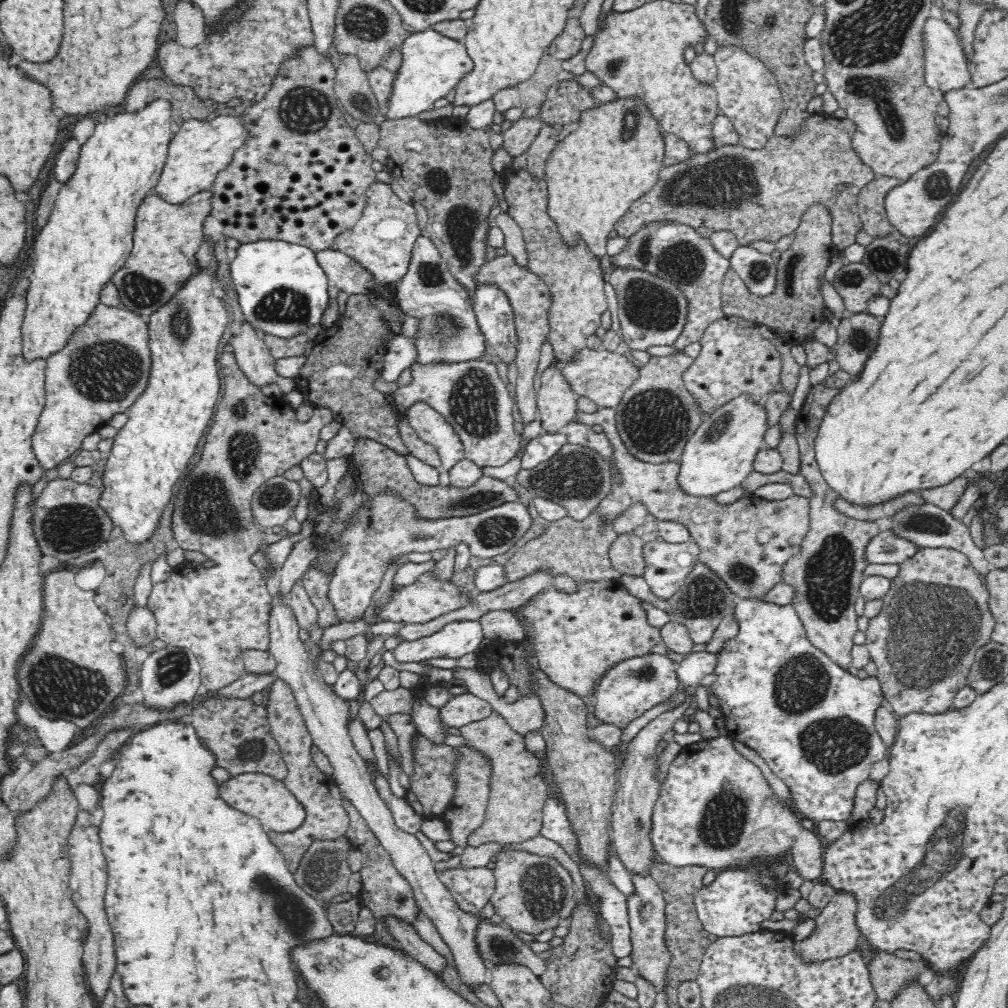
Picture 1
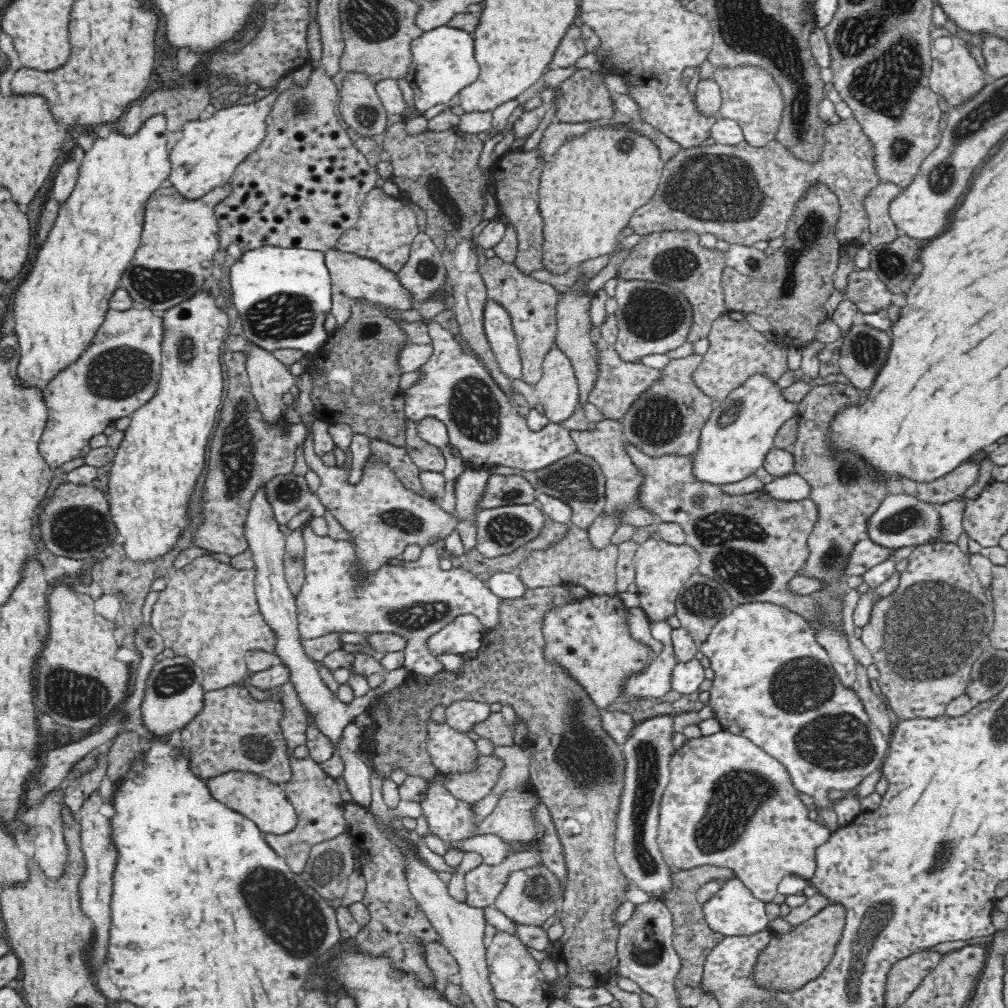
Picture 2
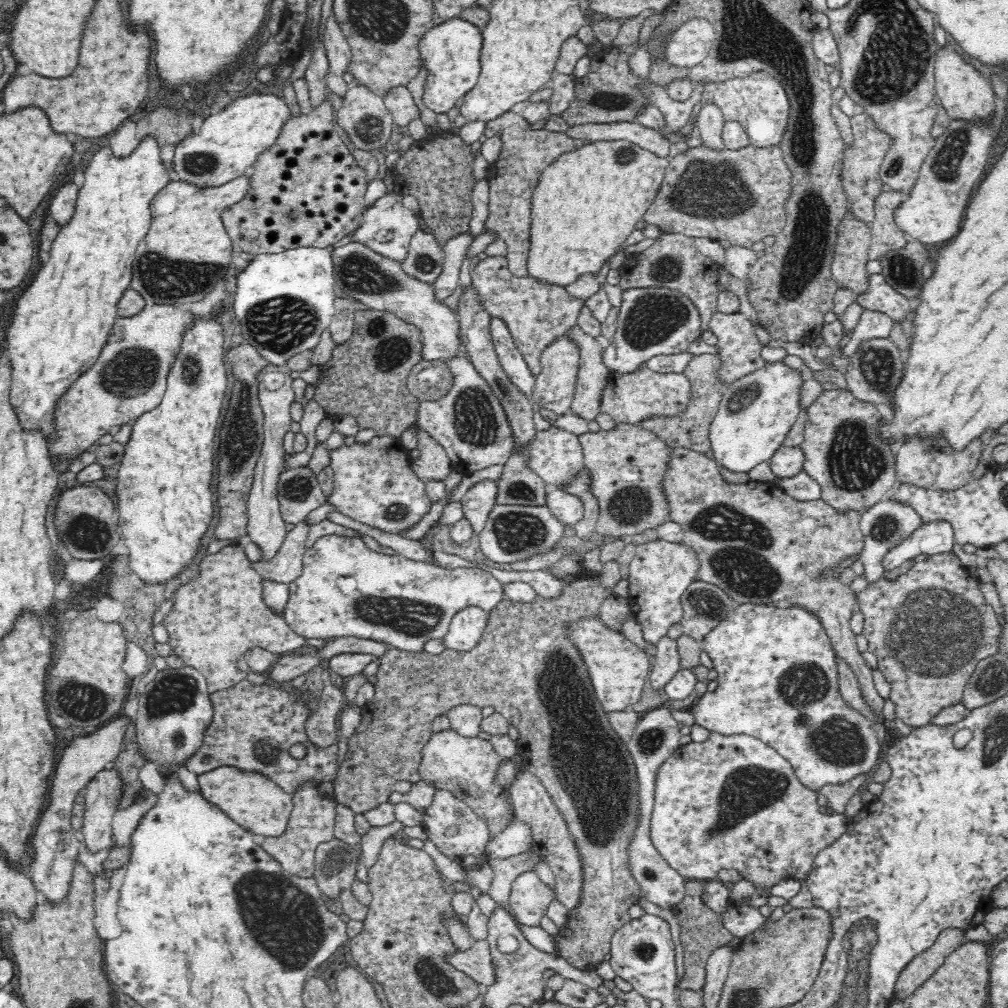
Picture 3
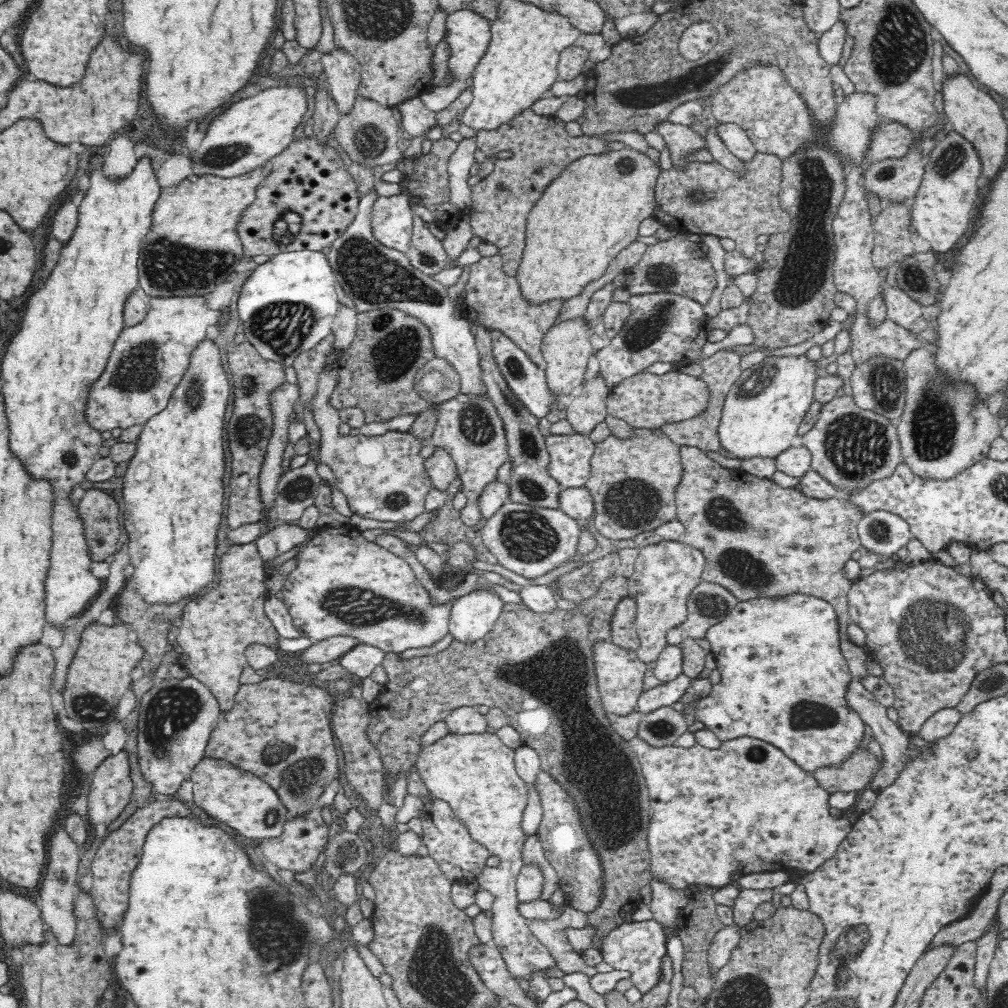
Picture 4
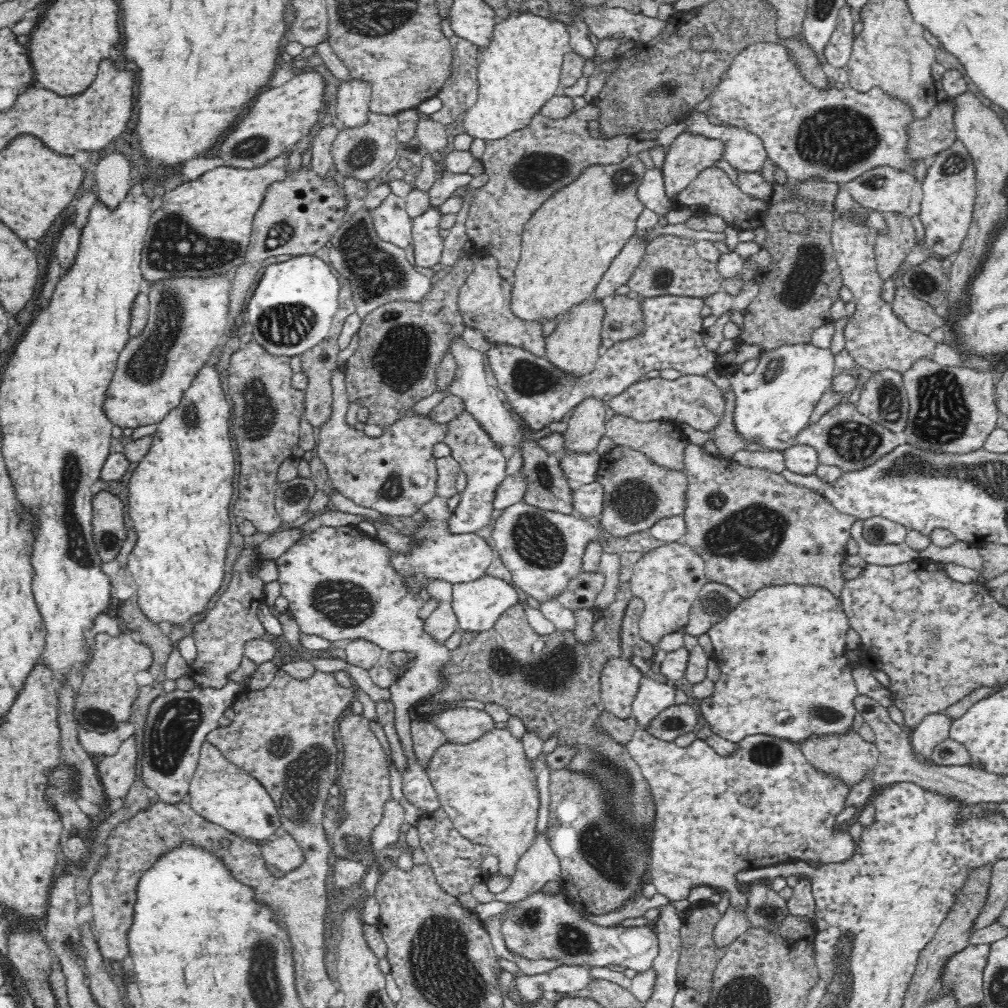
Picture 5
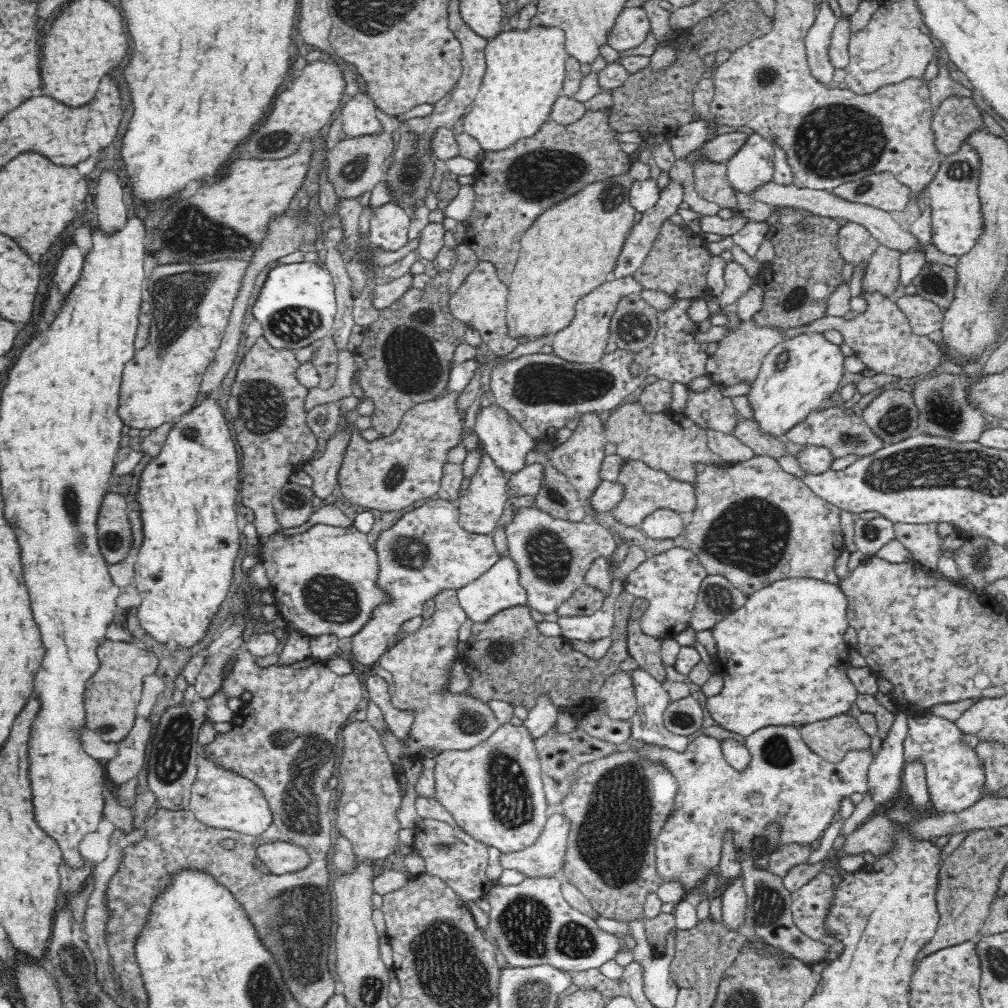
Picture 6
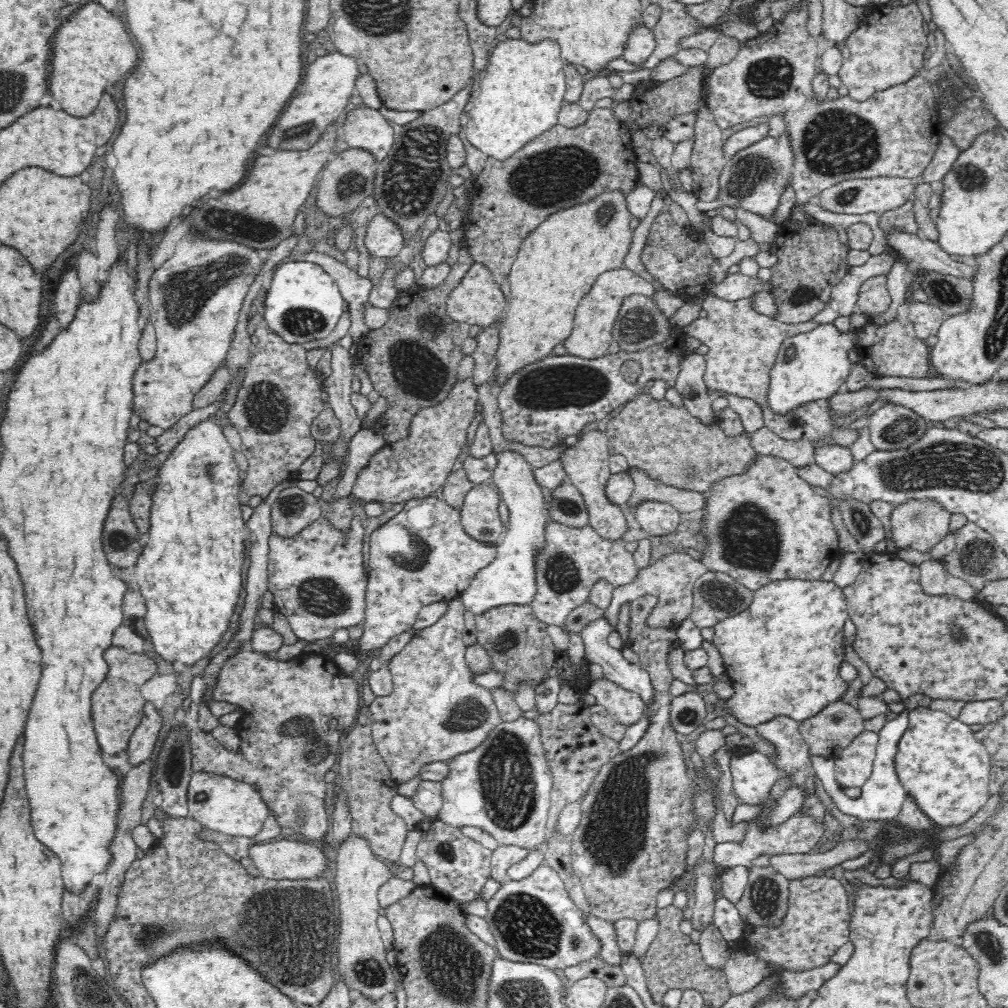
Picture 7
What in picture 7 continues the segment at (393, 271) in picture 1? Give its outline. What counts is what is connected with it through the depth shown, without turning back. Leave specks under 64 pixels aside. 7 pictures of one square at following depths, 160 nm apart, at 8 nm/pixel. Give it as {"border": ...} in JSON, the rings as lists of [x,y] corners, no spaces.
{"border":[[[380,214],[374,216],[368,224],[365,244],[372,260],[378,264],[389,257],[400,254],[404,239],[398,227]]]}

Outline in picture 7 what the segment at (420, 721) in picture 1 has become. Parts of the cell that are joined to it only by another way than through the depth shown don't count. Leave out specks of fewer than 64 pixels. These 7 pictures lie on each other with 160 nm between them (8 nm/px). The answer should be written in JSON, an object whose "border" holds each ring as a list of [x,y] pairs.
{"border":[[[522,714],[512,722],[500,721],[480,747],[446,763],[450,776],[441,782],[443,808],[437,817],[440,821],[457,829],[476,826],[493,836],[500,845],[514,845],[525,850],[543,847],[551,811],[553,778],[541,740],[541,727],[534,714]]]}

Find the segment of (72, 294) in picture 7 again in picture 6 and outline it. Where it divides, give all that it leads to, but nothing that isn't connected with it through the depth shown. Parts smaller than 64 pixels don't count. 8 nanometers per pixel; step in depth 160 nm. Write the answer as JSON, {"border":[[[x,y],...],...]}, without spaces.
{"border":[[[68,246],[64,250],[64,254],[58,262],[58,270],[54,274],[54,282],[56,282],[56,288],[62,296],[62,300],[66,300],[70,296],[76,282],[80,280],[82,264],[84,264],[84,256],[80,254],[80,250],[76,246]]]}

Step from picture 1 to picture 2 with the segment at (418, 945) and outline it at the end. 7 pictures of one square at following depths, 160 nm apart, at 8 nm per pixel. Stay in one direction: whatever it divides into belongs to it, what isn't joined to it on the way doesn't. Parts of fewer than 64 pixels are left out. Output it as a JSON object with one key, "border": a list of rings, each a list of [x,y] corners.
{"border":[[[438,942],[427,945],[426,958],[428,967],[432,969],[432,973],[436,975],[436,981],[438,981],[438,986],[435,989],[444,996],[448,979],[457,978],[460,965],[454,955],[442,943]]]}

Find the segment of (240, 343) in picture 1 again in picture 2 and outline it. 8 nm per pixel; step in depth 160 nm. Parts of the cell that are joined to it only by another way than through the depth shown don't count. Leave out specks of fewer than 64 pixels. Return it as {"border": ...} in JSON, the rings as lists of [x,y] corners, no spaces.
{"border":[[[248,344],[246,370],[249,374],[252,394],[257,400],[264,424],[279,425],[288,405],[282,400],[286,392],[295,386],[296,377],[273,353]]]}

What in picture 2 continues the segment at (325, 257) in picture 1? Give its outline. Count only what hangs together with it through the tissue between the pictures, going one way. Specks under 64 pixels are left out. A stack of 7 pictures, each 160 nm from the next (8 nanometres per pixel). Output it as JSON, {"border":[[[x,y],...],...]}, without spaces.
{"border":[[[335,248],[325,252],[328,270],[332,277],[333,292],[345,294],[353,301],[364,298],[369,304],[378,304],[386,309],[407,313],[408,310],[416,310],[420,302],[412,297],[408,287],[396,276],[396,272],[388,269],[372,258],[365,258],[363,255],[346,253]]]}

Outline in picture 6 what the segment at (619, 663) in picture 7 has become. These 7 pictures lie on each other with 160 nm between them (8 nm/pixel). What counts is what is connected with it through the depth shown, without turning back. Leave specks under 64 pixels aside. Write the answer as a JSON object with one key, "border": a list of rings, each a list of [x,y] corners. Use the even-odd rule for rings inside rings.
{"border":[[[614,579],[609,592],[604,596],[602,606],[594,614],[558,617],[557,623],[562,630],[562,636],[580,642],[598,642],[604,636],[610,636],[615,622],[615,604],[623,591],[624,582]],[[636,669],[627,672],[630,681],[634,686],[635,696],[639,706],[634,716],[629,719],[631,722],[631,734],[627,745],[632,743],[644,743],[644,745],[660,746],[673,749],[676,752],[686,752],[689,743],[688,737],[674,735],[666,729],[664,714],[671,703],[668,692],[663,688],[663,683],[656,681],[648,672]]]}

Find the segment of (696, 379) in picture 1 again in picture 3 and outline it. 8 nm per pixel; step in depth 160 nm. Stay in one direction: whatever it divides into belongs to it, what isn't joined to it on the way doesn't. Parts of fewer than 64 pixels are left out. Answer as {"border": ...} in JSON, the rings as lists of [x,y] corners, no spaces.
{"border":[[[716,312],[710,318],[709,330],[717,337],[718,349],[717,354],[722,357],[723,366],[720,368],[720,379],[724,379],[724,384],[728,386],[731,382],[758,370],[764,363],[760,356],[762,345],[758,341],[758,337],[753,325],[742,314],[742,312],[736,312],[735,314],[722,314],[722,312]]]}

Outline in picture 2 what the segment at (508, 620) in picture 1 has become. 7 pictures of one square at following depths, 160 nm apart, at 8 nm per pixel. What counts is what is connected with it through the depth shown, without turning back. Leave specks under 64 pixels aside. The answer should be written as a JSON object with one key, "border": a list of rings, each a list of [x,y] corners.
{"border":[[[311,528],[304,529],[304,550],[303,550],[303,560],[305,561],[305,579],[302,583],[302,586],[299,588],[299,591],[295,594],[296,600],[296,618],[297,618],[297,629],[299,636],[302,639],[314,639],[322,638],[322,636],[328,636],[328,634],[334,634],[334,632],[356,632],[356,634],[370,635],[378,633],[388,633],[388,634],[397,634],[405,640],[405,646],[403,651],[404,654],[404,668],[409,672],[414,672],[416,674],[422,674],[423,676],[434,676],[438,674],[440,670],[444,670],[442,664],[438,662],[434,654],[430,652],[430,647],[428,647],[428,642],[431,641],[431,638],[440,632],[447,624],[450,624],[457,616],[461,614],[475,614],[476,617],[480,619],[480,622],[483,622],[486,630],[490,630],[494,625],[497,625],[497,620],[499,619],[499,608],[501,603],[501,598],[496,596],[492,592],[492,589],[488,587],[487,581],[478,578],[474,572],[466,570],[465,566],[452,567],[449,570],[442,570],[440,567],[440,559],[438,559],[438,550],[436,549],[436,542],[439,538],[432,538],[421,547],[422,552],[420,558],[415,562],[409,562],[403,560],[402,564],[391,564],[389,562],[382,563],[379,567],[375,569],[364,569],[362,559],[356,551],[356,543],[350,540],[336,540],[336,538],[330,538],[330,536],[316,536],[314,531]]]}

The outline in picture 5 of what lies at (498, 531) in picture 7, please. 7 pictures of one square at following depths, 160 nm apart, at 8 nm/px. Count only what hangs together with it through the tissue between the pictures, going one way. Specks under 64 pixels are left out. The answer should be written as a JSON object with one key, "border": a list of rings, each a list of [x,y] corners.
{"border":[[[464,412],[458,418],[448,422],[448,436],[444,443],[450,447],[450,456],[458,461],[462,472],[467,475],[467,485],[460,494],[460,502],[450,518],[452,533],[475,533],[480,528],[486,528],[492,522],[495,492],[499,489],[500,483],[508,476],[507,459],[502,455],[501,450],[492,444],[489,435],[483,432],[474,417],[468,412]]]}

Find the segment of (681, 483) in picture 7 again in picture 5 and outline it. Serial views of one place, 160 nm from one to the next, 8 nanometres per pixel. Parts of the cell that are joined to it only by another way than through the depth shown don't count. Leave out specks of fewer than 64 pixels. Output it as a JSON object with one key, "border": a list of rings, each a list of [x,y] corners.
{"border":[[[615,413],[610,420],[604,423],[606,438],[610,438],[617,446],[641,452],[654,464],[662,468],[685,473],[684,450],[687,450],[688,446],[692,445],[692,442],[682,431],[681,422],[657,420],[640,422],[632,418],[631,415]]]}

